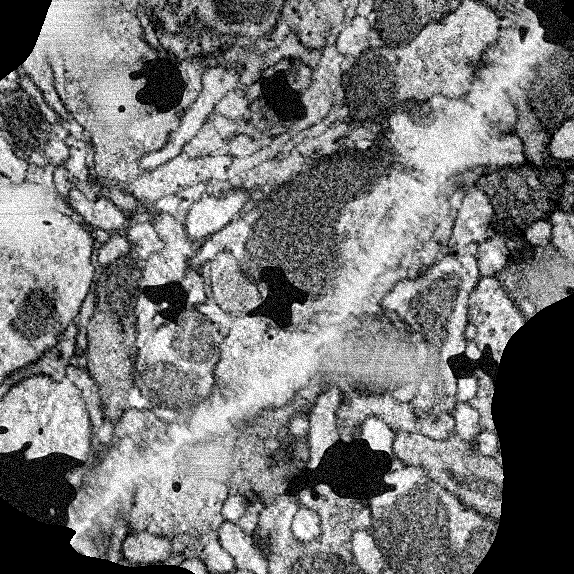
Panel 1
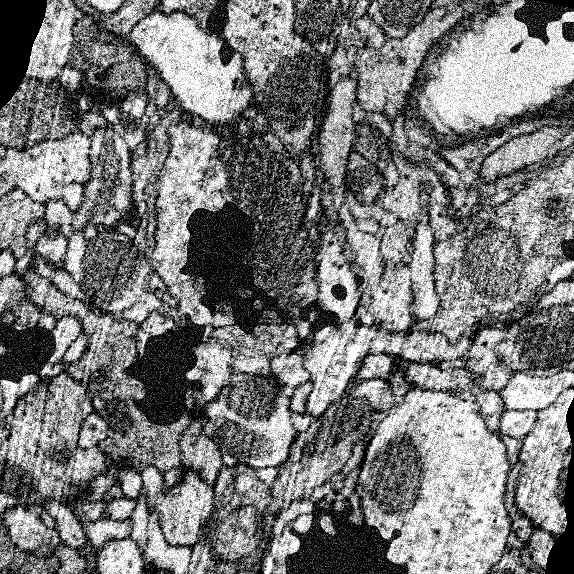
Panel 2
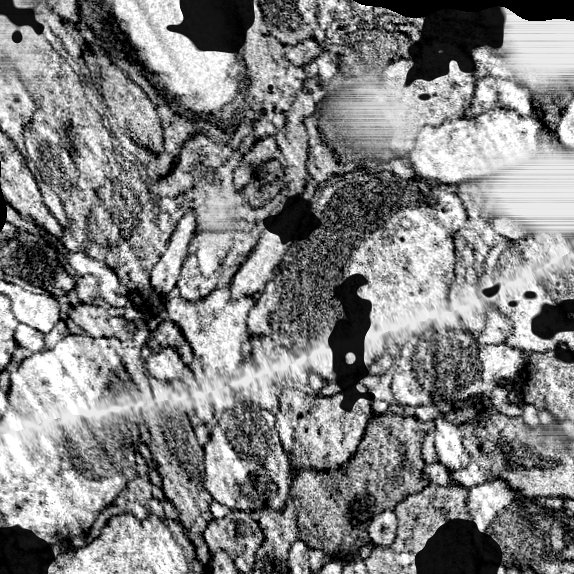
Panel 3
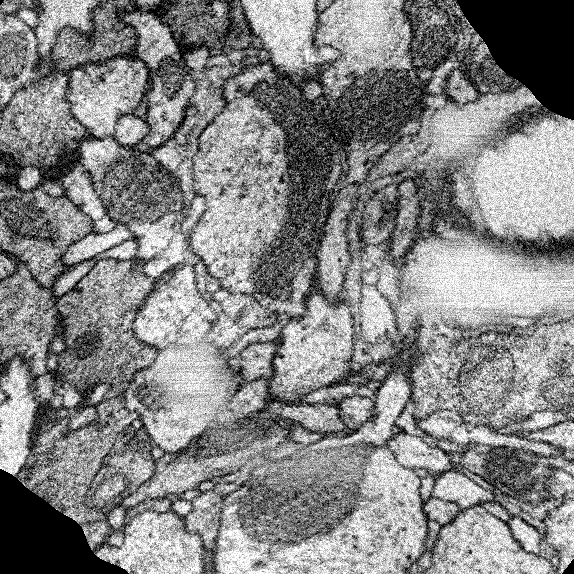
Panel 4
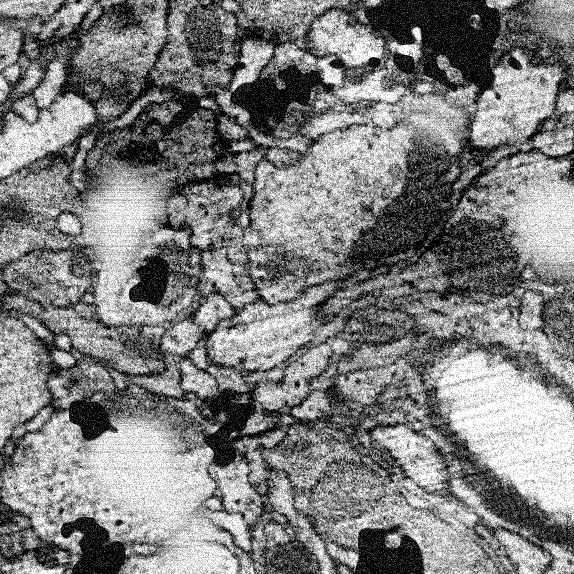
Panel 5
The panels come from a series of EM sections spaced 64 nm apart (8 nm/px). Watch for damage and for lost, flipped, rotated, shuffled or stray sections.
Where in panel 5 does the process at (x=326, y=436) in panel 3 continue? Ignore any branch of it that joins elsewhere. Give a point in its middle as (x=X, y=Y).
(x=206, y=208)

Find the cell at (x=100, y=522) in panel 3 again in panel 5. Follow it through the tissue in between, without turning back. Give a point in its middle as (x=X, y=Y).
(x=72, y=387)

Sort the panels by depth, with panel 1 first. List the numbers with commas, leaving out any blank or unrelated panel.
1, 2, 3, 4, 5

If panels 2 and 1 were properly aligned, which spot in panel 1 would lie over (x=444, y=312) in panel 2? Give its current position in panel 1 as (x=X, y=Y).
(x=124, y=160)

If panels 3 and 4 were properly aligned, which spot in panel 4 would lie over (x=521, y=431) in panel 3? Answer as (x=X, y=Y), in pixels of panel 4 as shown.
(x=31, y=196)

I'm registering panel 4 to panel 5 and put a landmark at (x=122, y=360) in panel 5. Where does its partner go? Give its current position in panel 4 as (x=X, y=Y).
(x=219, y=461)

